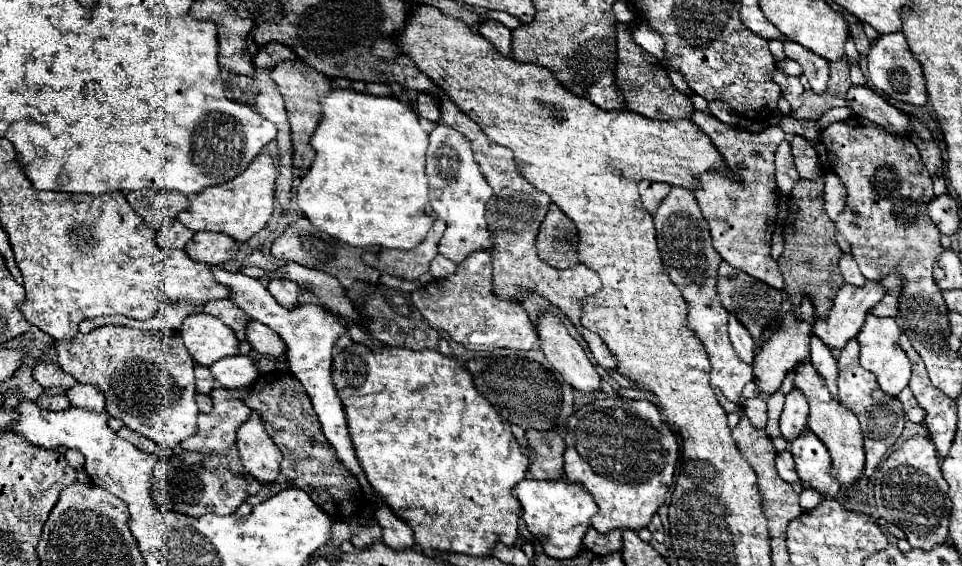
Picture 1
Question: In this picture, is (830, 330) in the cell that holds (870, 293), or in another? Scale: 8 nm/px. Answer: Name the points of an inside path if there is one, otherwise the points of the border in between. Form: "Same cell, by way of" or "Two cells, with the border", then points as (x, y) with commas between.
Same cell, by way of (853, 314)

